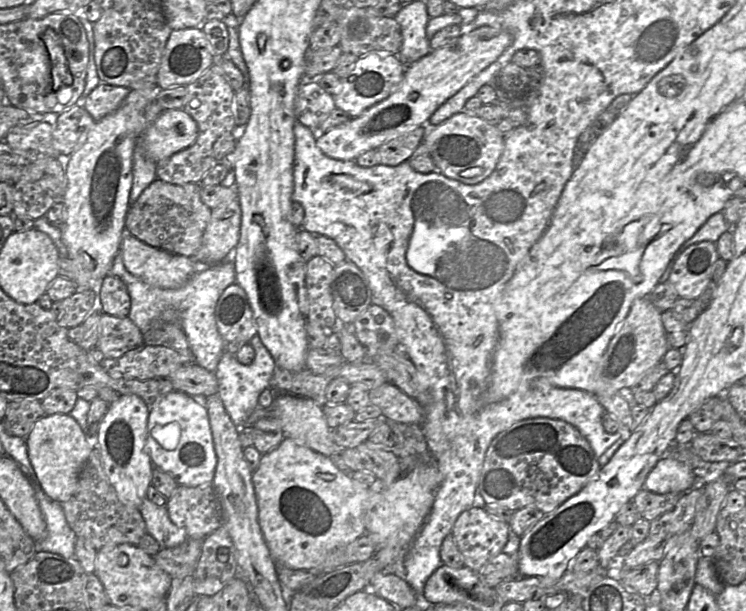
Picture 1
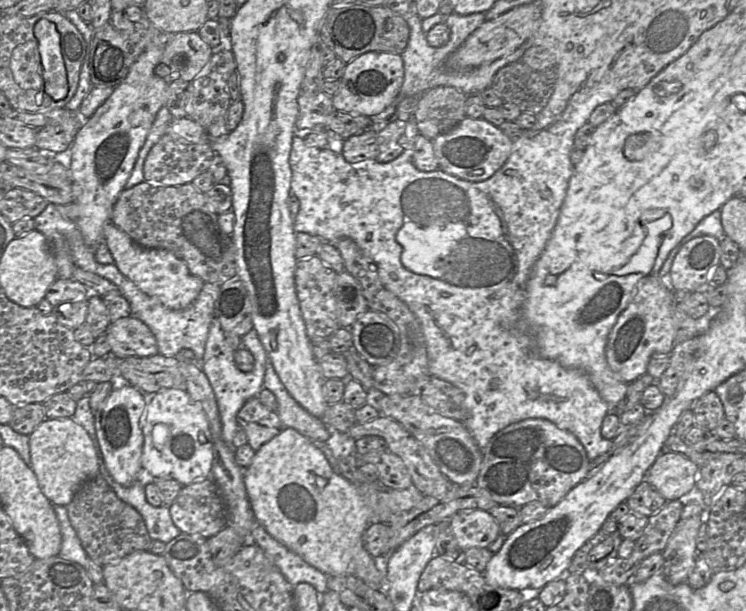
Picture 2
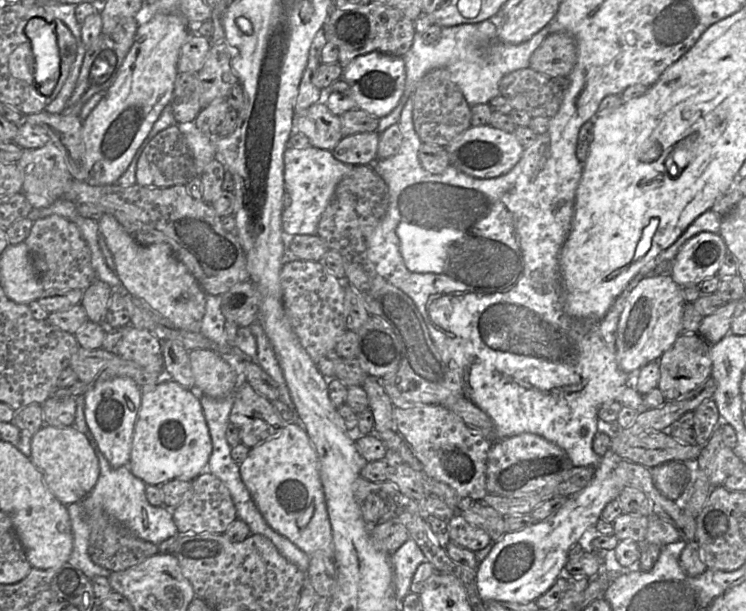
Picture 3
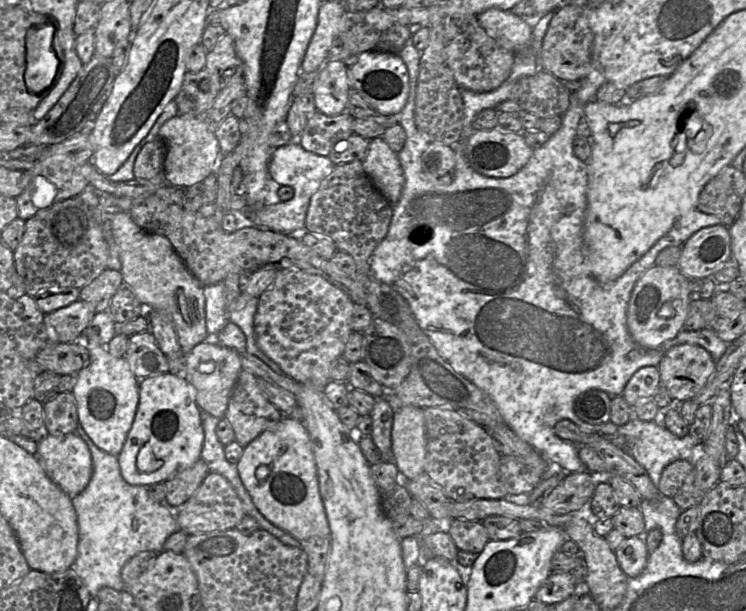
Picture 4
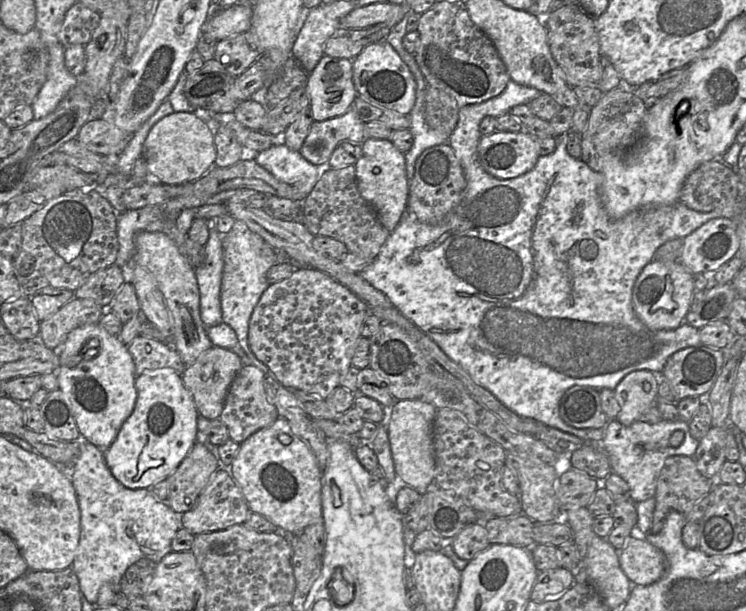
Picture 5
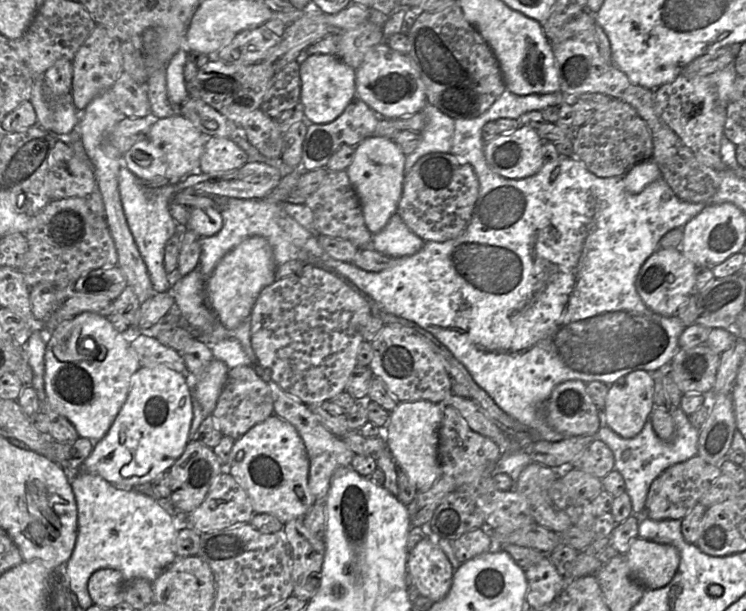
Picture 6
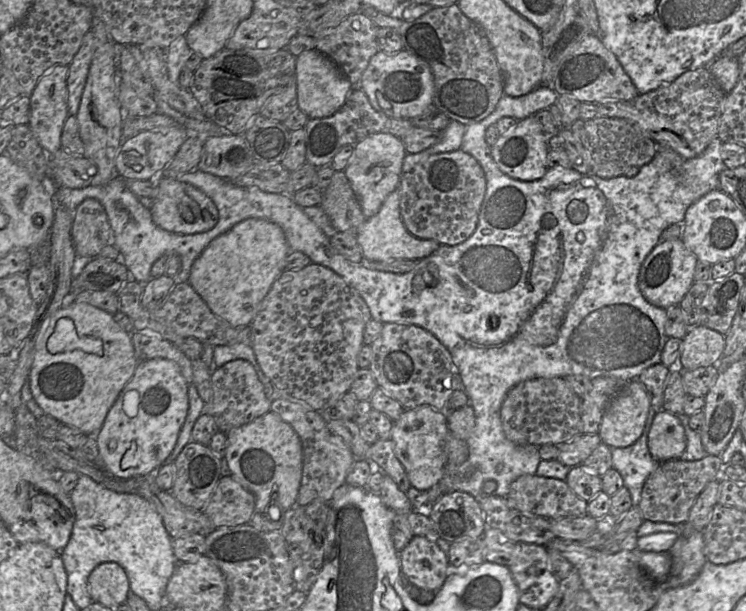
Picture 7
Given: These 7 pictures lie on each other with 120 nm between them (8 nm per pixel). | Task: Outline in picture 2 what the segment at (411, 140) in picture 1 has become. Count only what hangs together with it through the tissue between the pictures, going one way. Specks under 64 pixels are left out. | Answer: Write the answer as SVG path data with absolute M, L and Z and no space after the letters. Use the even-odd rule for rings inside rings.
M393 119L381 131L379 131L378 162L388 163L399 157L407 149L408 121Z

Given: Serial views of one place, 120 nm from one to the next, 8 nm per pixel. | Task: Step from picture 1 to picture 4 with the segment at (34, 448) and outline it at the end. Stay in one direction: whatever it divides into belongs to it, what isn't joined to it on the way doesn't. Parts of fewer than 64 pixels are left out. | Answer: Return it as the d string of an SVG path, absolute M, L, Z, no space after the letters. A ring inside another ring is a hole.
M74 432L62 436L46 434L37 444L36 456L49 478L70 497L80 494L93 472L86 442Z

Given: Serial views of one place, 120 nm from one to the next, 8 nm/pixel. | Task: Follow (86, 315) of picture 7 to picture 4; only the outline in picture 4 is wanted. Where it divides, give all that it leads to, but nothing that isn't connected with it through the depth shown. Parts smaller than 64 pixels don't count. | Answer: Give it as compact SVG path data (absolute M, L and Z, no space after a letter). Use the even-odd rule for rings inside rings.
M80 337L78 342L90 352L90 363L77 373L72 391L77 402L79 424L97 447L118 456L136 416L140 380L132 372L126 357L114 357L106 345L89 342L85 337Z

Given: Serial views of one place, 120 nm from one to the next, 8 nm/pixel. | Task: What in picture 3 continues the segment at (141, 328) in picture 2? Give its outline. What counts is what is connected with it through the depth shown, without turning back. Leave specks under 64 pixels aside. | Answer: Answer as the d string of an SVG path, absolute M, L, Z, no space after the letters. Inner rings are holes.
M130 324L125 327L125 334L114 351L148 372L165 372L161 340L146 329L139 329Z

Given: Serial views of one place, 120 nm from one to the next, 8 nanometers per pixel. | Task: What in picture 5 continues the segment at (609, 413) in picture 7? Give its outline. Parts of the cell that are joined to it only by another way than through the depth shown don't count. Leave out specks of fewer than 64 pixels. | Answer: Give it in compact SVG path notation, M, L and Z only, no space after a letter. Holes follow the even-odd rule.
M636 370L627 374L614 389L620 410L616 420L631 425L640 420L642 414L658 396L659 383L649 370Z

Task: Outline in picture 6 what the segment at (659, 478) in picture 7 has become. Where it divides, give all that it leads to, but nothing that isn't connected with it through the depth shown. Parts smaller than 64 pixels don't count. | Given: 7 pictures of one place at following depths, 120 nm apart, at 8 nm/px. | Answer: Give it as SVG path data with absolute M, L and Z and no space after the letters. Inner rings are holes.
M698 455L668 467L649 488L645 503L648 518L654 521L682 520L720 475L720 465L709 464Z

